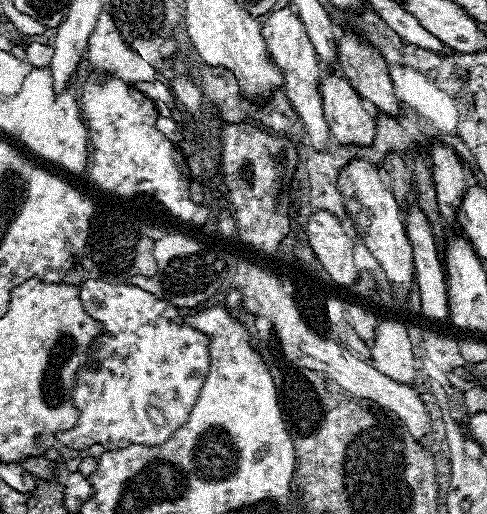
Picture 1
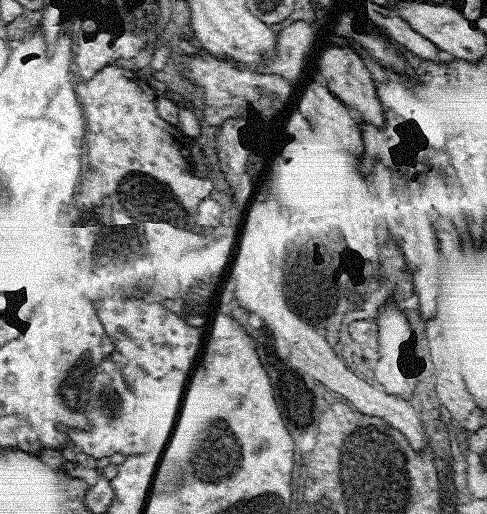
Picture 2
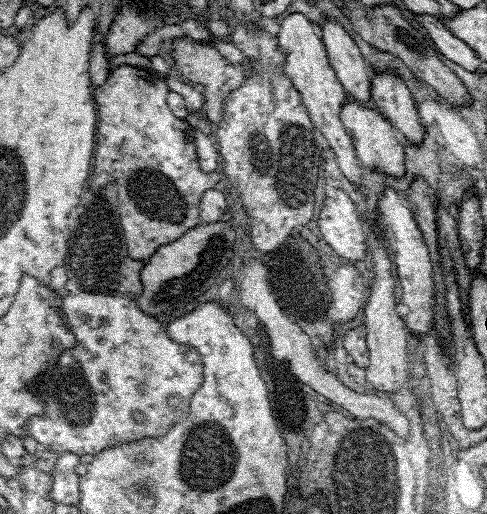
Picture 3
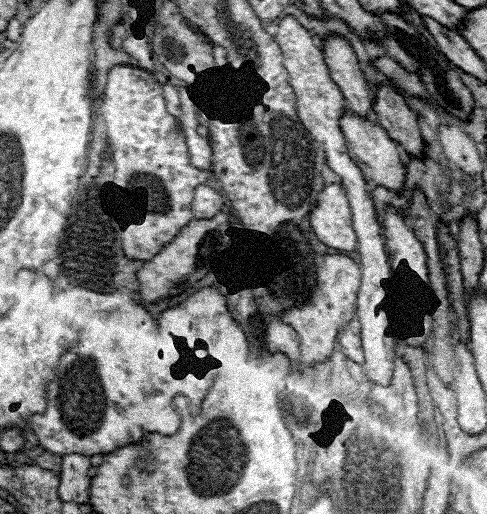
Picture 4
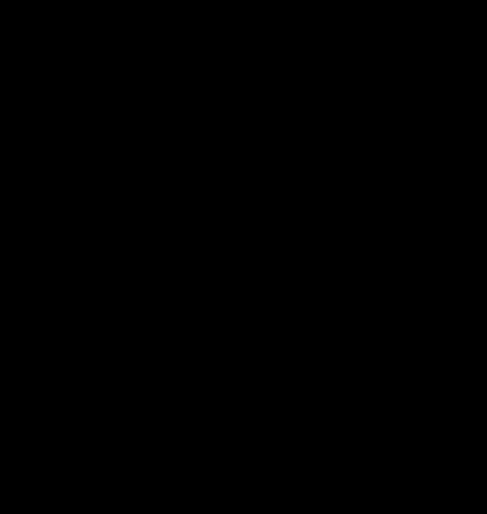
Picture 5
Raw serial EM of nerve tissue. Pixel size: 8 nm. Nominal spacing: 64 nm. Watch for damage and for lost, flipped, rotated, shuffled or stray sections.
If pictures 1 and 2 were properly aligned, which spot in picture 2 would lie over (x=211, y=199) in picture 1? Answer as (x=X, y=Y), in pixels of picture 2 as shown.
(x=210, y=177)

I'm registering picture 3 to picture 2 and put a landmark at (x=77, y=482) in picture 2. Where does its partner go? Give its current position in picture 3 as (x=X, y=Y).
(x=44, y=479)

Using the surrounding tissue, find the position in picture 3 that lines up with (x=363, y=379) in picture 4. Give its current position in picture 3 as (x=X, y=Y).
(x=369, y=381)

